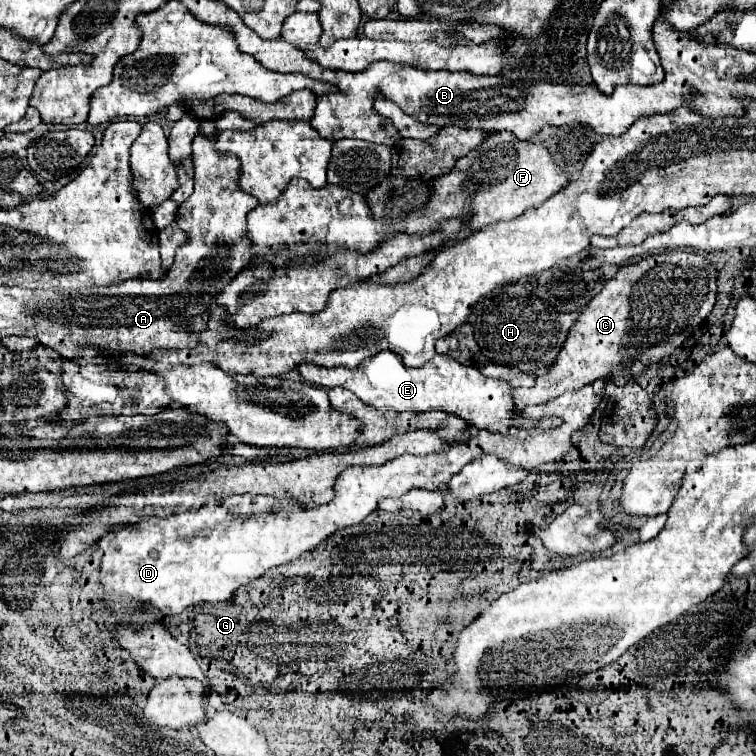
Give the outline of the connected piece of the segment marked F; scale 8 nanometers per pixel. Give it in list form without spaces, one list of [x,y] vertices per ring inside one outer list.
[[[499,132],[489,136],[477,150],[457,160],[449,174],[435,178],[435,196],[427,204],[427,210],[421,216],[407,216],[399,228],[411,234],[427,234],[439,228],[439,220],[443,218],[457,218],[473,212],[469,228],[477,230],[497,220],[511,220],[519,216],[527,208],[545,202],[549,196],[567,186],[567,182],[569,176],[557,168],[543,144],[523,142],[511,132]]]

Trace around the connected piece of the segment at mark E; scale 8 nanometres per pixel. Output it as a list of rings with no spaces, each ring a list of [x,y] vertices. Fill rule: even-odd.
[[[377,352],[363,360],[357,368],[349,370],[343,366],[323,368],[315,364],[299,364],[297,372],[303,380],[323,388],[347,388],[359,400],[373,406],[375,410],[395,410],[395,412],[429,412],[441,410],[453,416],[463,418],[469,426],[507,432],[511,426],[519,424],[519,416],[515,412],[515,404],[511,398],[511,386],[503,380],[487,378],[477,368],[459,364],[451,360],[451,356],[435,354],[433,360],[419,368],[407,368],[395,352]]]

